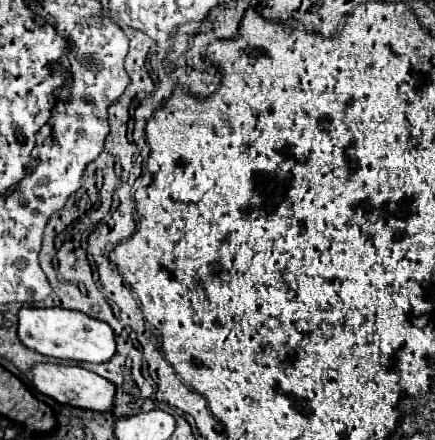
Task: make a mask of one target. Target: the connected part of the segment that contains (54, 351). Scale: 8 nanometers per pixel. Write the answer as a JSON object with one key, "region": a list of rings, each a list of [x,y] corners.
{"region":[[[27,309],[19,311],[19,339],[25,347],[55,359],[65,361],[87,361],[87,363],[107,363],[115,355],[115,335],[113,329],[99,319],[93,319],[81,311],[71,309]]]}

